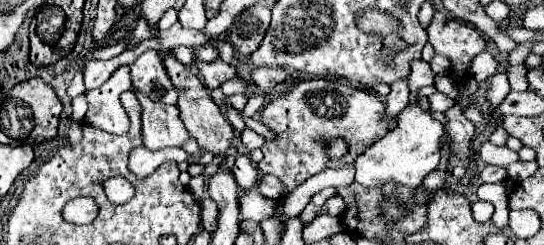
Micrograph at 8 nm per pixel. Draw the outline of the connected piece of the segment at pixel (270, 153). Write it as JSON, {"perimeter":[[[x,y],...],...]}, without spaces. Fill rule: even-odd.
{"perimeter":[[[327,78],[301,80],[293,88],[271,100],[261,112],[261,122],[269,126],[277,134],[277,138],[263,144],[261,150],[265,158],[259,162],[259,170],[277,176],[291,192],[307,178],[319,174],[325,168],[341,168],[349,164],[367,148],[367,144],[373,144],[391,128],[395,128],[397,122],[383,120],[383,112],[385,104],[373,92],[345,86],[337,80]],[[335,138],[343,138],[349,146],[349,154],[345,154],[341,160],[329,160],[327,154],[321,154],[321,144],[329,144]]]}

